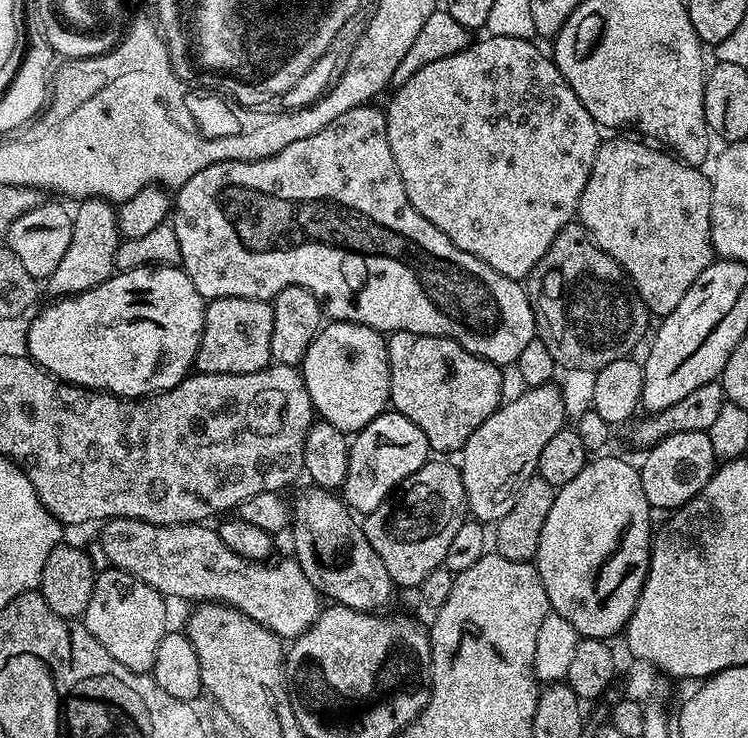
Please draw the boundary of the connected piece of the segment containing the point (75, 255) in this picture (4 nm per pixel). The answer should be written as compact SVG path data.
M84 198L72 212L72 233L70 246L62 262L58 262L58 270L49 276L46 288L53 292L53 297L63 298L85 292L102 282L106 282L117 271L116 251L122 239L119 224L116 221L117 209L113 201L99 198Z

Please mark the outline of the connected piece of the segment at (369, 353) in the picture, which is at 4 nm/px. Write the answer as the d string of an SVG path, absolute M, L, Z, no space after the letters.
M325 323L306 350L302 375L315 415L345 434L360 432L389 407L388 342L365 324Z

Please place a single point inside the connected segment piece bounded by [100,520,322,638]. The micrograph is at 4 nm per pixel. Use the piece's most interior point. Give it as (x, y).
(189, 560)

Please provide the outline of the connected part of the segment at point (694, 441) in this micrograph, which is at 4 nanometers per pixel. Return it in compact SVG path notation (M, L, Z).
M706 432L670 434L651 445L645 452L648 453L644 456L644 464L639 465L642 490L649 504L656 510L675 510L696 499L718 467L718 459Z

